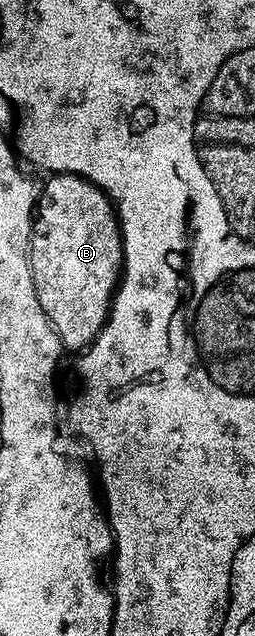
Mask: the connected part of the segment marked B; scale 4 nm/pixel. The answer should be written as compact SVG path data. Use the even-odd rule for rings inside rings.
M54 173L48 178L38 197L32 219L30 270L38 303L54 326L60 345L64 349L81 352L94 342L110 314L114 293L122 275L122 230L114 203L98 186L77 174Z

